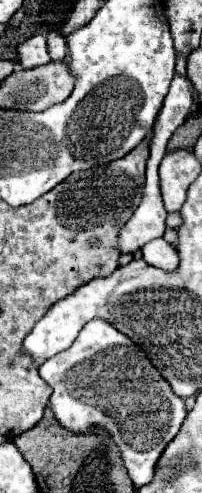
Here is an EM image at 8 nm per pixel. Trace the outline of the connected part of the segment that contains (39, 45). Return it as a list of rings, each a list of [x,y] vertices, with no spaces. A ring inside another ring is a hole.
[[[36,34],[30,40],[22,42],[18,46],[18,54],[20,54],[22,68],[36,68],[36,66],[48,64],[50,62],[50,54],[48,54],[46,36],[44,34]]]

